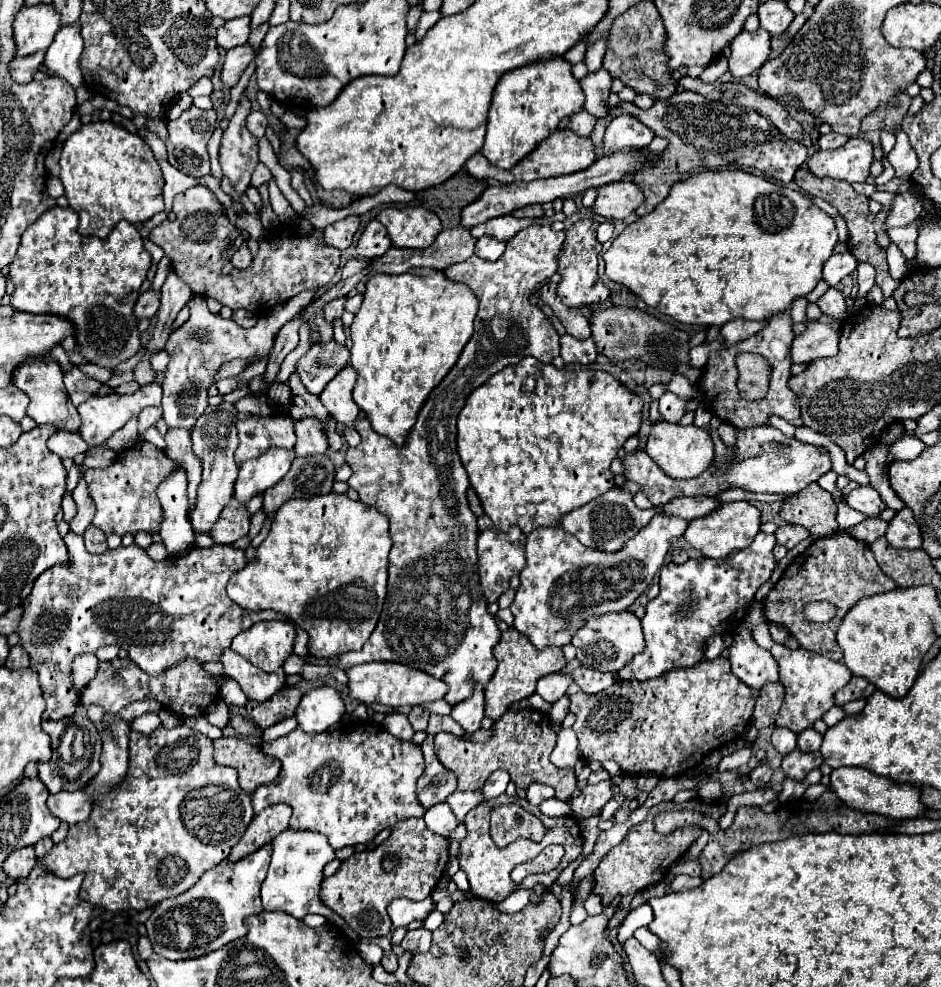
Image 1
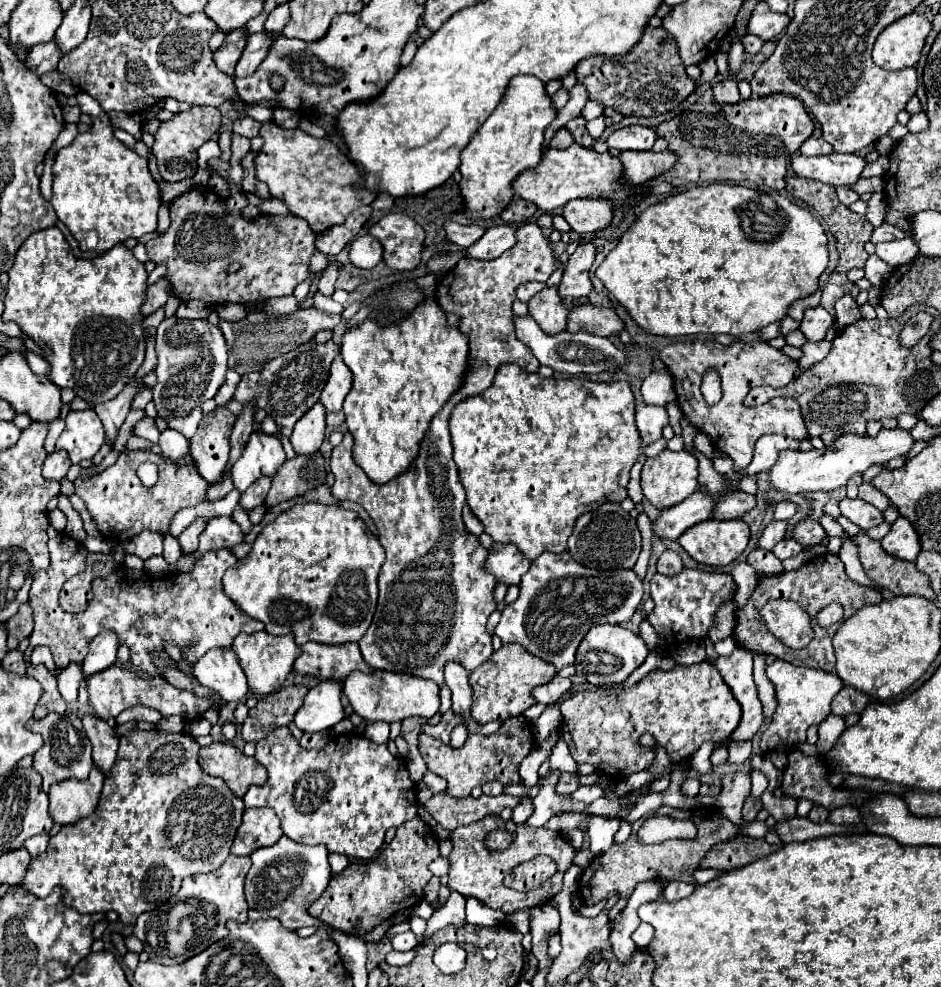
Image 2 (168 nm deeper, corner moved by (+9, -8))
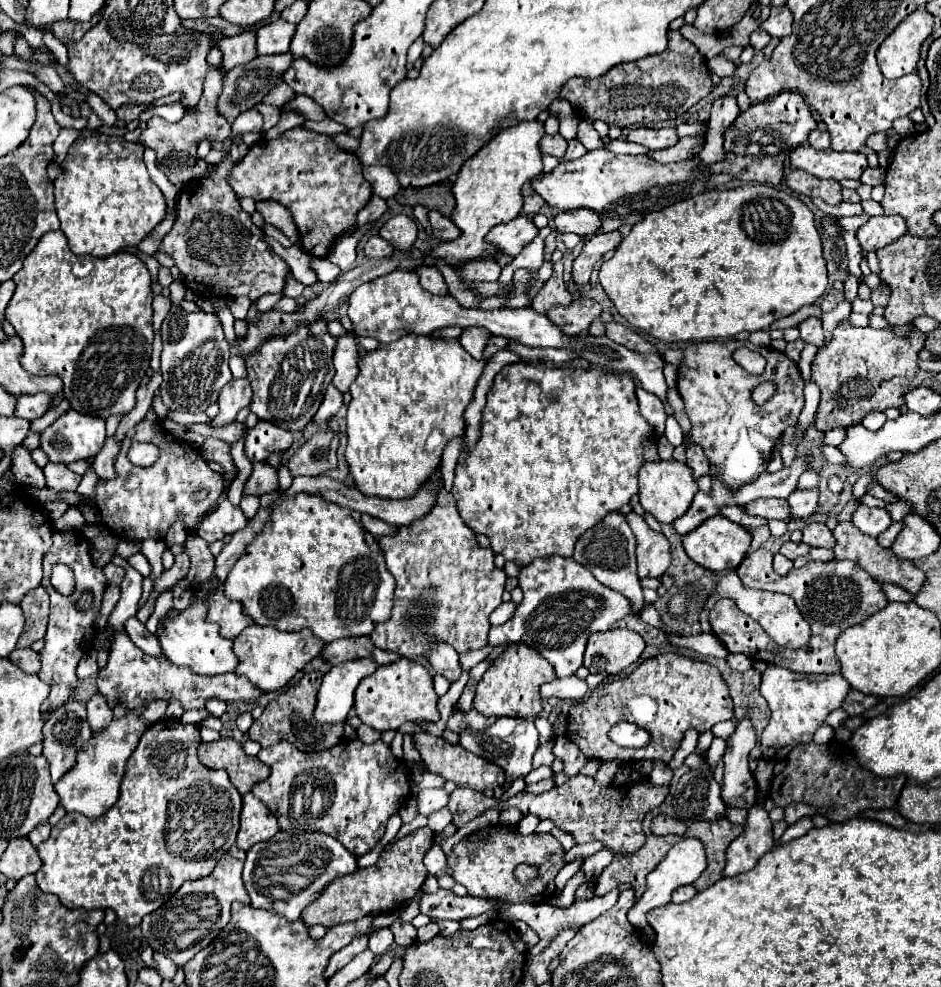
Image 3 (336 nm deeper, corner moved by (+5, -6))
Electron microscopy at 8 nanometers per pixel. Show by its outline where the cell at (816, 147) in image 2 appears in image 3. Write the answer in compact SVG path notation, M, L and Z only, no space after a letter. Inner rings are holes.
M814 130L810 136L808 136L808 144L816 150L828 150L830 148L830 134L828 132L820 132L820 130Z

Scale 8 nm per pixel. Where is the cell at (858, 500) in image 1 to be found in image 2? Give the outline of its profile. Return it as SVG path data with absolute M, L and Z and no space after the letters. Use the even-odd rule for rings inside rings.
M860 498L840 500L840 510L842 510L842 516L846 516L852 524L856 524L862 532L866 532L868 528L874 528L874 526L884 522L884 514L876 506L864 502Z

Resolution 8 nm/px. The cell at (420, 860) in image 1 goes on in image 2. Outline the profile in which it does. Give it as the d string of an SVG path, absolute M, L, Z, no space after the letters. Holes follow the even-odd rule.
M420 818L404 822L394 840L370 864L350 864L344 872L334 874L324 894L308 908L312 918L346 934L364 936L398 910L410 910L424 898L424 886L432 872L428 864L438 858L438 838L430 824Z

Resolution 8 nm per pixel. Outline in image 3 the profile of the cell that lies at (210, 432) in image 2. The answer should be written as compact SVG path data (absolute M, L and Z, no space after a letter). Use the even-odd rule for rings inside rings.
M232 378L232 384L228 384L228 388L222 388L222 392L218 396L220 414L216 418L212 418L208 422L208 426L222 428L222 426L232 424L236 420L236 414L240 412L240 408L248 406L250 400L252 400L252 388L250 388L248 380Z

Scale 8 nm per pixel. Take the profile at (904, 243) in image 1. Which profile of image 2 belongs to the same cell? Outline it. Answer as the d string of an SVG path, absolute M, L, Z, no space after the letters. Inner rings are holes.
M884 222L882 226L874 228L872 236L874 236L878 242L888 242L888 240L894 240L894 238L904 238L906 234L904 234L900 228L896 228L896 226L892 226L892 224L886 224L886 222Z

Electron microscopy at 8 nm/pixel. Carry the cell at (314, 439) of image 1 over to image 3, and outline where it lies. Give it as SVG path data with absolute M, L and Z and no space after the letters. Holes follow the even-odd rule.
M328 386L326 394L324 394L324 400L322 400L316 416L312 418L312 422L314 422L316 426L328 422L328 418L332 418L332 416L340 410L340 406L342 406L342 394L340 394L334 386Z

